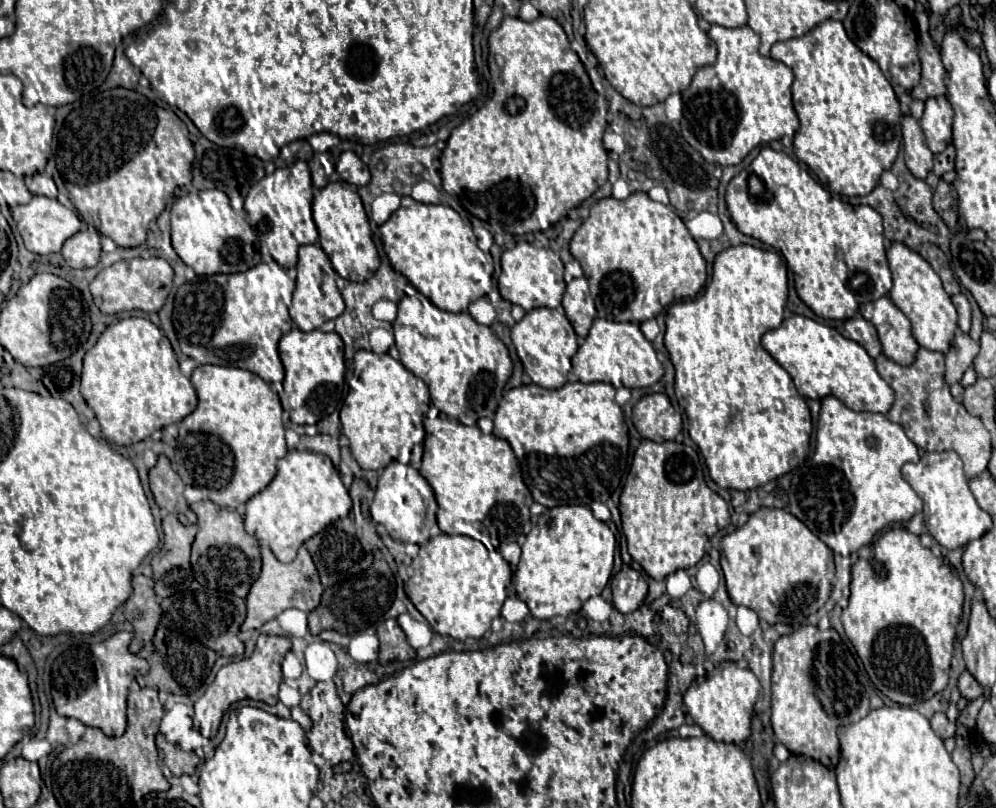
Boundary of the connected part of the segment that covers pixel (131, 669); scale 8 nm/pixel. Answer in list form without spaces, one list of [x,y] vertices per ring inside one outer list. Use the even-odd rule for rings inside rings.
[[[120,631],[110,639],[90,647],[86,643],[68,647],[52,663],[52,695],[56,711],[64,717],[74,717],[90,727],[102,727],[110,737],[120,737],[127,727],[128,686],[136,675],[148,671],[148,663],[130,653],[128,645],[134,633]]]

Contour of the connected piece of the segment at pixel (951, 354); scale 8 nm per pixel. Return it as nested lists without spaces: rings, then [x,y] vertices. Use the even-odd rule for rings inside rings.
[[[958,333],[952,341],[950,351],[946,353],[946,383],[954,385],[962,379],[964,371],[972,367],[972,361],[976,359],[980,347],[970,339],[970,335]]]

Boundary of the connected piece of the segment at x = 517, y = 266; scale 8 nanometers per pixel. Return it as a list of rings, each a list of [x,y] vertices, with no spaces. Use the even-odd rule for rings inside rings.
[[[528,241],[516,243],[516,247],[502,253],[502,275],[498,279],[500,295],[512,305],[520,305],[526,311],[536,307],[558,307],[564,295],[564,265],[552,249],[534,247]]]

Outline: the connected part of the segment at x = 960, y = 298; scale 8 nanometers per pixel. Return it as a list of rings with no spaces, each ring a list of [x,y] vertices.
[[[960,293],[960,295],[954,295],[954,297],[952,297],[952,303],[954,303],[956,311],[958,311],[958,327],[960,327],[964,333],[968,333],[968,331],[970,331],[970,321],[972,321],[972,309],[970,309],[968,299]]]

